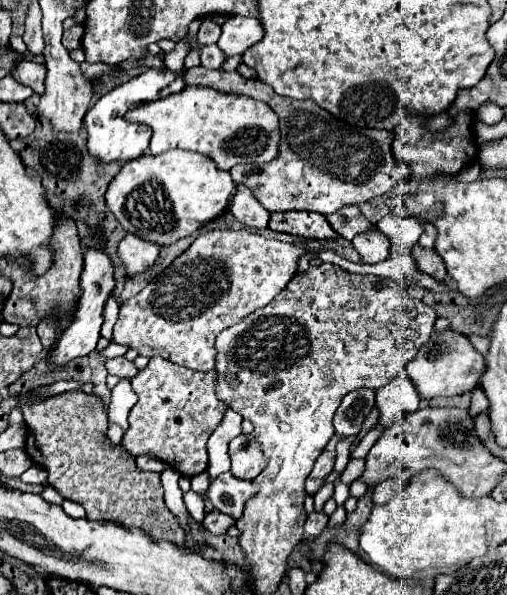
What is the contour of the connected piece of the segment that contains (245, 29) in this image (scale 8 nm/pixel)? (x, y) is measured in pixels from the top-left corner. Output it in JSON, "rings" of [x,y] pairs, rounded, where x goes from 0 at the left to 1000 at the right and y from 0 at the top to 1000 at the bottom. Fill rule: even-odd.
{"rings":[[[454,27],[438,44],[438,61],[430,67],[430,77],[454,97],[465,91],[481,91],[493,77],[501,77],[517,64],[521,64],[521,47],[509,30]]]}

